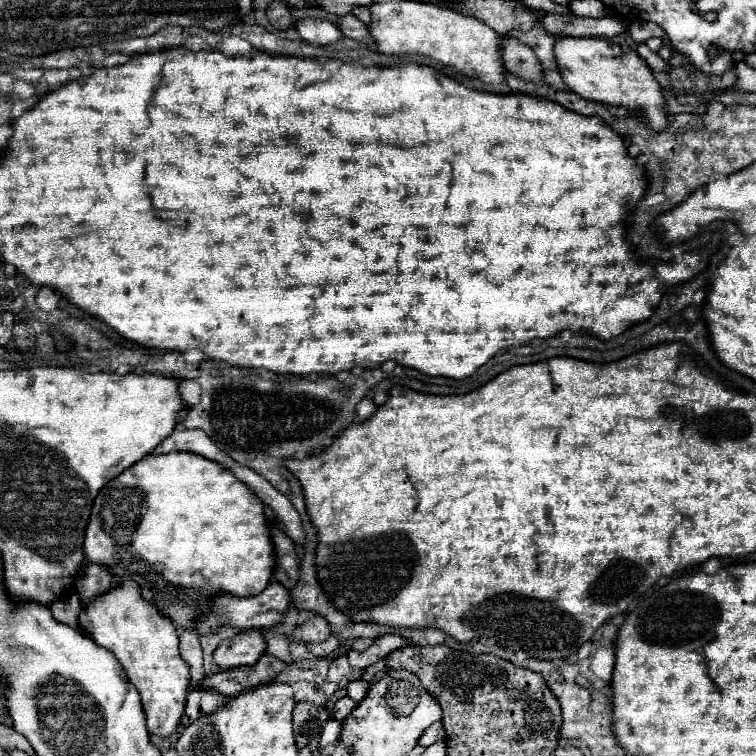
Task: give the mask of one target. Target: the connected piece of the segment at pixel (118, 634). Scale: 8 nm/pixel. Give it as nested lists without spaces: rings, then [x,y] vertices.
[[[125,581],[125,585],[115,585],[109,593],[91,601],[81,611],[79,623],[99,647],[111,651],[123,665],[129,681],[141,695],[147,731],[163,739],[175,735],[185,713],[187,691],[191,685],[189,665],[179,653],[175,625],[159,615],[153,605],[141,601],[141,593],[137,593],[137,585],[131,581]]]

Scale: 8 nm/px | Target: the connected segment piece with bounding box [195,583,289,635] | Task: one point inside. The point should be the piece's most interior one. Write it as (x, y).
(263, 610)

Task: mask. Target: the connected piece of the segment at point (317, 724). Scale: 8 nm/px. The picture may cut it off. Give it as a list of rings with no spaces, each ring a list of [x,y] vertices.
[[[297,703],[293,709],[293,733],[295,743],[299,749],[307,747],[309,741],[319,737],[325,721],[329,719],[329,713],[325,707],[311,705],[311,703]]]

